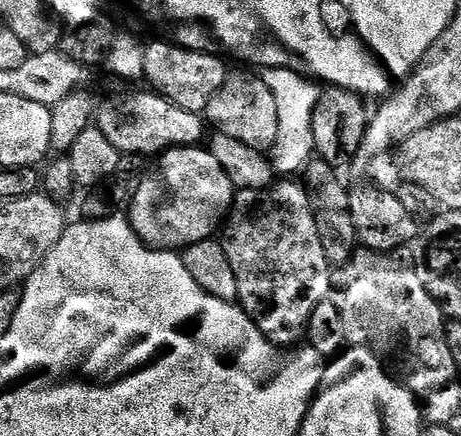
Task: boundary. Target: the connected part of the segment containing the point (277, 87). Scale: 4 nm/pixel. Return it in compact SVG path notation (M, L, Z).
M267 67L261 72L261 76L264 85L268 85L268 89L272 89L272 97L276 97L276 110L280 116L280 133L276 133L276 141L273 147L269 148L269 158L279 176L301 176L310 160L316 155L312 119L318 104L319 84L287 67Z

